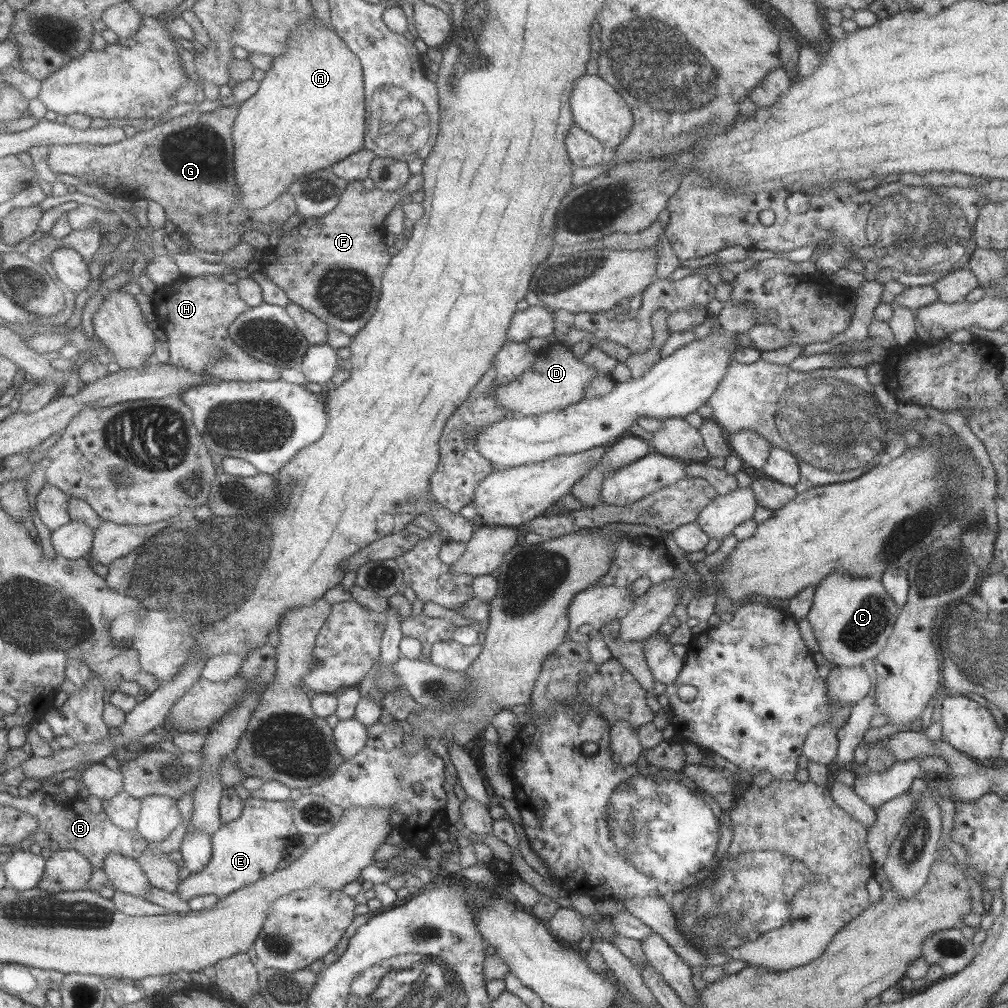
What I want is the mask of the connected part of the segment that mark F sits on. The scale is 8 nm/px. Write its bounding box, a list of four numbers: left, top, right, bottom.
[259,174,421,337]

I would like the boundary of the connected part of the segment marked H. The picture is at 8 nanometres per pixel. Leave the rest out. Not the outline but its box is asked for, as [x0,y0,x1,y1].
[151,274,281,382]

